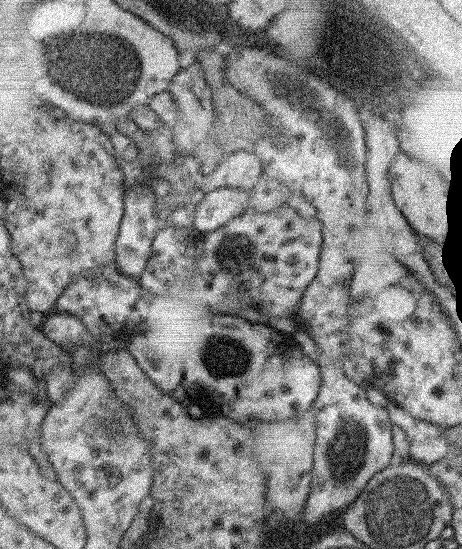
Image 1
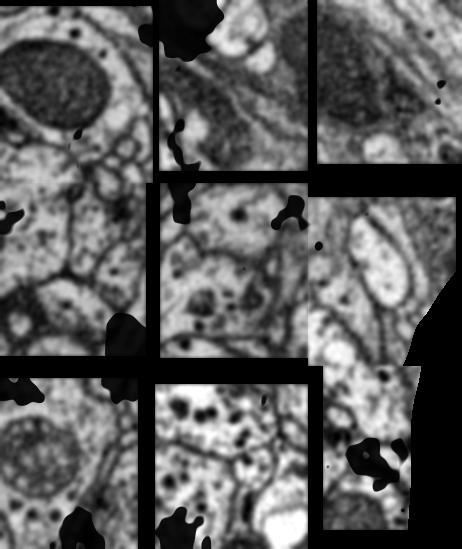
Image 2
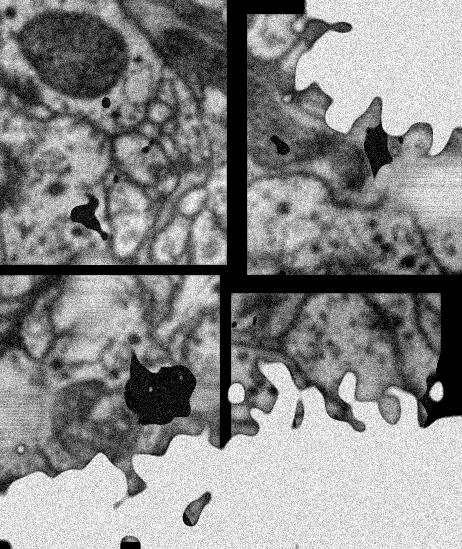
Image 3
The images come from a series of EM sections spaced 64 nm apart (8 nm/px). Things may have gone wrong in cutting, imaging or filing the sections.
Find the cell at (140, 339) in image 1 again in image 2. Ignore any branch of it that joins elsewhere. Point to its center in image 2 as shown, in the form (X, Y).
(209, 295)

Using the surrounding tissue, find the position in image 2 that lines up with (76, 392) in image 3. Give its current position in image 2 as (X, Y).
(19, 425)

